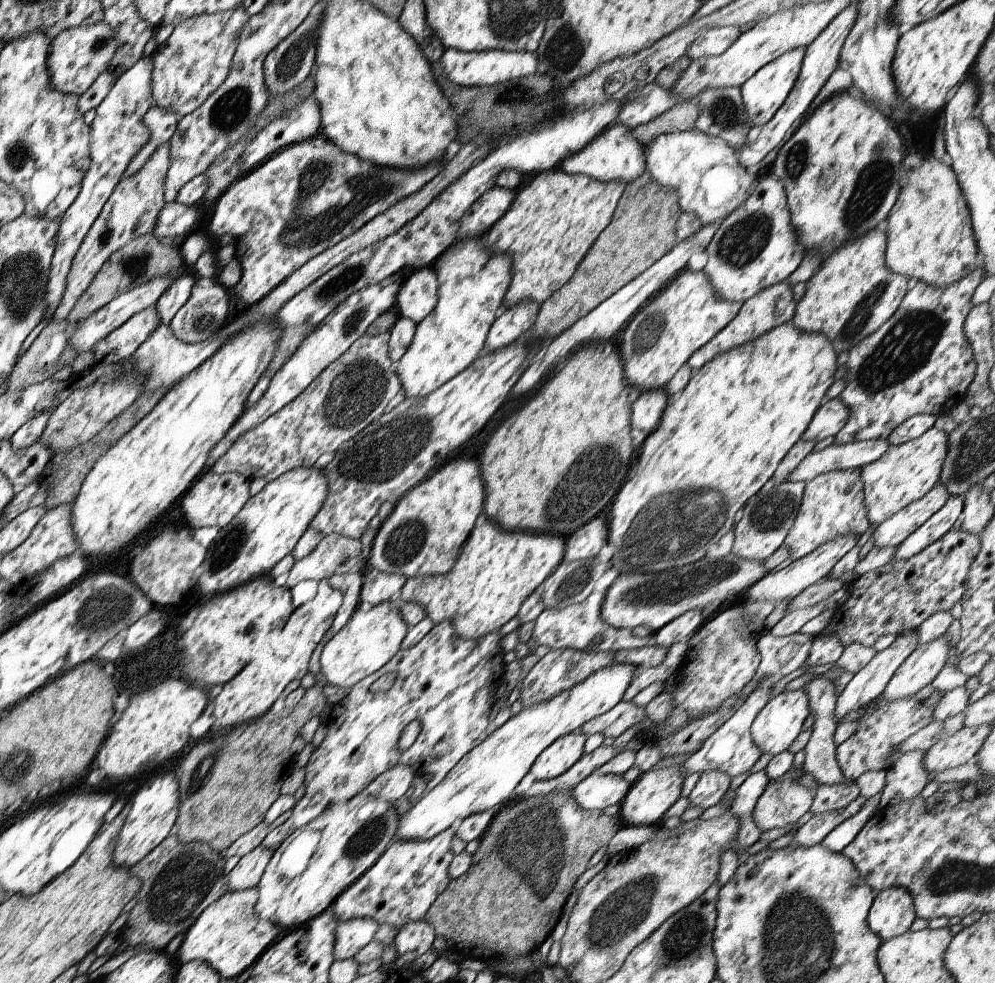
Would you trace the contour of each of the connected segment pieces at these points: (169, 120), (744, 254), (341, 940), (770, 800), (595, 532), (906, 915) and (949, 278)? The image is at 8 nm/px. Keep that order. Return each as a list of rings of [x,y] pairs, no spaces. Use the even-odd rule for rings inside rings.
[[[150,107],[148,112],[142,117],[142,123],[150,131],[146,144],[136,153],[136,156],[130,160],[130,166],[126,168],[123,178],[128,178],[136,174],[159,146],[168,143],[177,129],[178,116],[170,111],[158,107]]]
[[[772,174],[758,181],[754,192],[722,220],[706,252],[708,261],[702,271],[709,276],[711,285],[718,291],[718,294],[730,302],[744,302],[762,289],[786,280],[798,268],[805,256],[805,248],[799,241],[799,234],[791,221],[787,194],[778,177]]]
[[[353,918],[339,922],[334,937],[335,960],[352,959],[370,941],[377,939],[379,924],[373,918]]]
[[[782,778],[767,784],[755,806],[753,817],[762,832],[794,824],[811,810],[814,792],[796,778]]]
[[[596,516],[586,526],[582,526],[576,534],[566,538],[565,555],[563,562],[574,562],[575,560],[594,559],[602,546],[606,546],[609,540],[608,522],[604,516]]]
[[[890,887],[876,893],[867,916],[869,927],[883,941],[910,931],[916,919],[913,898],[904,887]]]
[[[930,155],[916,168],[904,172],[908,178],[899,188],[894,206],[884,220],[887,236],[886,266],[895,273],[945,287],[970,274],[979,263],[970,209],[962,199],[956,173],[943,160]]]

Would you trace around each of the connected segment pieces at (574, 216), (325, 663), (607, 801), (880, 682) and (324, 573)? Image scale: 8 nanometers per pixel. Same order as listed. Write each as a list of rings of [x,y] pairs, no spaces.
[[[560,168],[538,173],[527,186],[520,187],[511,207],[483,236],[490,253],[510,253],[513,256],[513,273],[503,309],[521,300],[530,299],[542,304],[568,282],[598,235],[612,222],[618,201],[626,188],[624,181],[600,182],[583,174],[566,174]]]
[[[385,600],[367,611],[357,608],[346,623],[322,648],[319,678],[325,684],[352,688],[363,678],[382,668],[401,649],[408,632],[400,609]]]
[[[596,771],[572,788],[572,799],[582,808],[602,811],[622,802],[631,786],[622,775],[605,775]]]
[[[906,630],[906,632],[899,634],[888,648],[875,653],[874,658],[852,677],[852,680],[848,682],[842,694],[839,694],[837,697],[837,703],[835,704],[836,722],[838,722],[840,717],[848,714],[851,710],[860,710],[866,703],[881,696],[886,685],[890,682],[892,675],[896,672],[896,669],[917,649],[917,631],[918,630]]]
[[[338,533],[324,535],[310,554],[294,563],[286,580],[288,588],[304,580],[331,580],[352,571],[359,562],[365,562],[361,546],[361,539]]]

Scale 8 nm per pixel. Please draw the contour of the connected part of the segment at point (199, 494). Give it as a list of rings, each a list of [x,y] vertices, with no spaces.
[[[212,470],[204,472],[203,476],[189,487],[183,497],[183,511],[190,527],[194,529],[203,526],[224,528],[251,497],[250,482],[251,480],[238,472],[224,472],[222,474]]]

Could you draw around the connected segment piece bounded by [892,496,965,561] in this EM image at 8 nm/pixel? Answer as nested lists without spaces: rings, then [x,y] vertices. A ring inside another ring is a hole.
[[[949,496],[946,504],[936,514],[932,514],[918,530],[914,530],[906,540],[899,544],[892,561],[912,558],[942,538],[946,532],[952,529],[954,522],[963,511],[964,501],[963,497]]]

